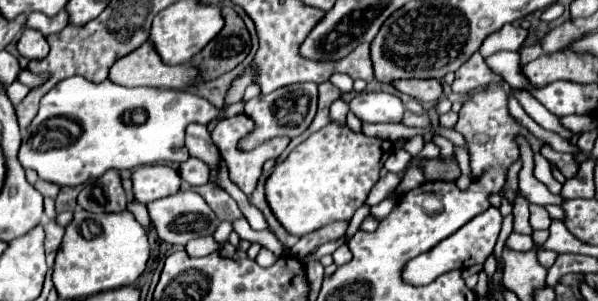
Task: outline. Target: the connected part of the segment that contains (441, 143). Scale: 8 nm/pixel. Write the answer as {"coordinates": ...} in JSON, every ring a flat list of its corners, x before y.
{"coordinates":[[432,135,432,139,434,139,434,143,442,149,442,153,440,153,440,157,442,157,442,159,446,159,446,157,452,157,452,155,454,155,454,145,452,145,446,137,442,137,442,135]]}

